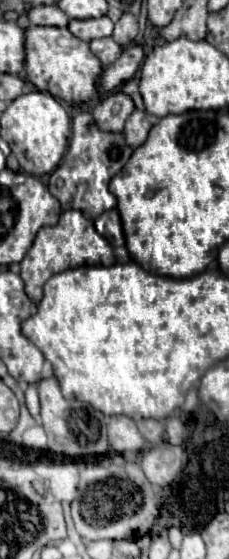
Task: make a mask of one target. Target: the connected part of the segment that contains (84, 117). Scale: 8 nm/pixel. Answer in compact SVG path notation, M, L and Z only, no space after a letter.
M82 112L74 118L70 146L72 152L68 148L62 164L50 174L48 188L50 194L62 204L62 210L80 210L86 218L92 220L116 206L116 196L108 190L108 182L124 168L132 156L132 148L126 144L122 134L98 130L94 118L88 112Z

